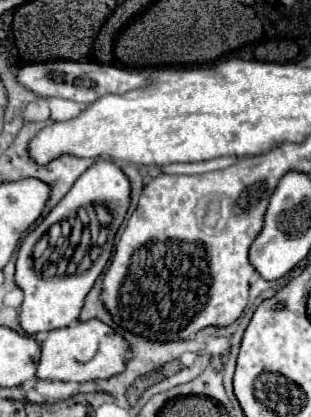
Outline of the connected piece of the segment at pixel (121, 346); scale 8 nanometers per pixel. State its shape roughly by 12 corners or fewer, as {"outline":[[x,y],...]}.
{"outline":[[91,318],[51,330],[39,380],[87,382],[127,368],[129,342]]}

